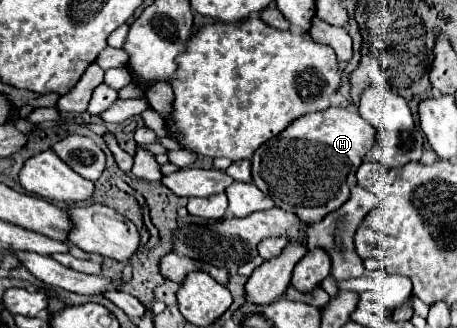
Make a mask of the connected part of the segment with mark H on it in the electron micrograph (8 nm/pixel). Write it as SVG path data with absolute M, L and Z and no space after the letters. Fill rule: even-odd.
M330 107L320 113L310 113L304 115L302 119L296 119L280 135L266 141L262 147L254 151L252 179L262 193L272 197L276 207L284 211L294 211L303 223L315 223L348 201L350 189L356 185L356 171L364 155L370 151L372 143L374 143L374 127L370 127L370 123L366 123L356 111Z

